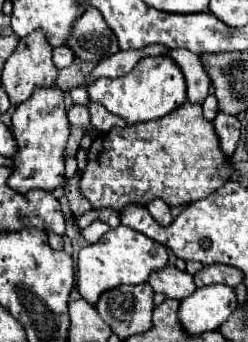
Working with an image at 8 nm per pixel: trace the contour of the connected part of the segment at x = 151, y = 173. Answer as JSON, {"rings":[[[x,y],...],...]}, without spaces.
{"rings":[[[184,102],[160,120],[112,128],[108,134],[100,134],[88,150],[88,166],[80,178],[80,192],[94,208],[114,208],[118,212],[126,204],[148,204],[152,198],[162,198],[168,206],[186,206],[220,188],[232,172],[232,160],[220,150],[218,134],[214,132],[212,122],[202,116],[202,106]]]}

